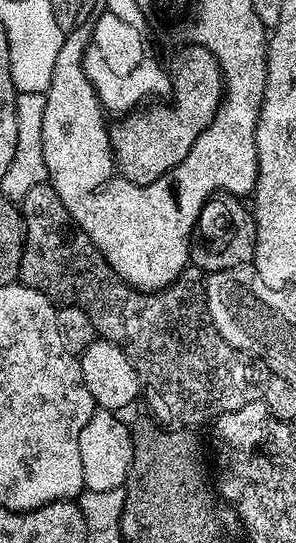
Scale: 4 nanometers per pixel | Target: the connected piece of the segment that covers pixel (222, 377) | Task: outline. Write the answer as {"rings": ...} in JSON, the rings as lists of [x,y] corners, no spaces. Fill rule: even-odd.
{"rings":[[[50,182],[33,186],[33,190],[29,190],[29,194],[25,194],[25,198],[21,201],[21,211],[23,214],[23,253],[19,263],[19,280],[22,283],[28,284],[33,290],[48,296],[56,305],[80,308],[85,310],[85,314],[89,314],[89,322],[93,322],[96,333],[102,339],[117,345],[129,358],[129,362],[133,362],[133,370],[137,370],[139,375],[142,399],[144,401],[147,399],[147,404],[151,407],[150,415],[158,420],[160,424],[170,426],[175,430],[195,430],[198,429],[198,424],[203,424],[206,420],[214,422],[220,416],[229,414],[233,410],[241,410],[241,406],[249,406],[260,399],[263,378],[259,376],[257,371],[248,370],[248,365],[253,362],[252,357],[248,356],[246,352],[240,352],[239,349],[229,346],[229,342],[225,342],[215,333],[215,327],[211,325],[211,321],[207,318],[207,301],[203,298],[204,281],[201,279],[198,271],[188,270],[184,272],[169,287],[160,288],[158,292],[141,292],[139,289],[125,283],[109,266],[109,262],[105,257],[96,250],[95,244],[90,238],[85,233],[79,231],[78,226],[75,224],[75,219],[71,217],[69,210],[65,210],[65,202],[61,202],[57,190]]]}

